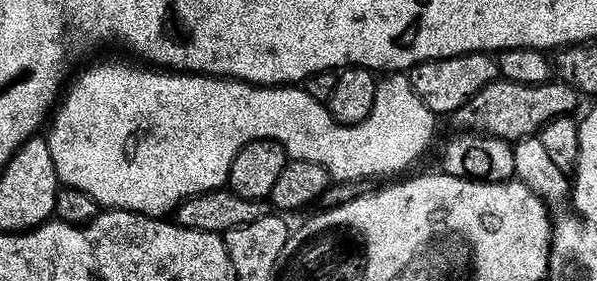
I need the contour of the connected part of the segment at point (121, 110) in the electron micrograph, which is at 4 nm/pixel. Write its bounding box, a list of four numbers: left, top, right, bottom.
[45,62,437,219]

